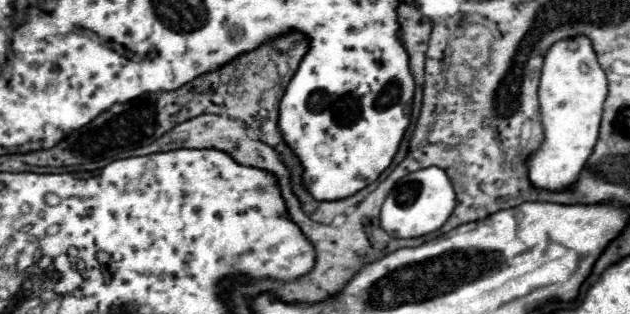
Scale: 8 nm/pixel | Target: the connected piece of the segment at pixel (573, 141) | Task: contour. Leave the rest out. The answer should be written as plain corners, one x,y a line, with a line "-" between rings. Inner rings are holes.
575,36
555,42
545,54
539,84
541,120
545,142
527,160
529,180
537,188
563,190
577,180
599,136
603,104
607,98
607,78
597,62
597,54
587,36

